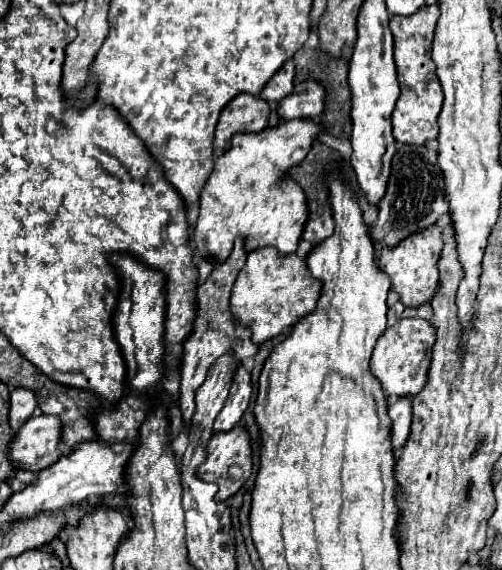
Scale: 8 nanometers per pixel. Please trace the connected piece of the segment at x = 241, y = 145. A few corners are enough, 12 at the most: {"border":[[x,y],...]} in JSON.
{"border":[[320,82],[284,122],[236,134],[200,194],[194,238],[224,262],[296,252],[308,208],[288,170],[322,126]]}

